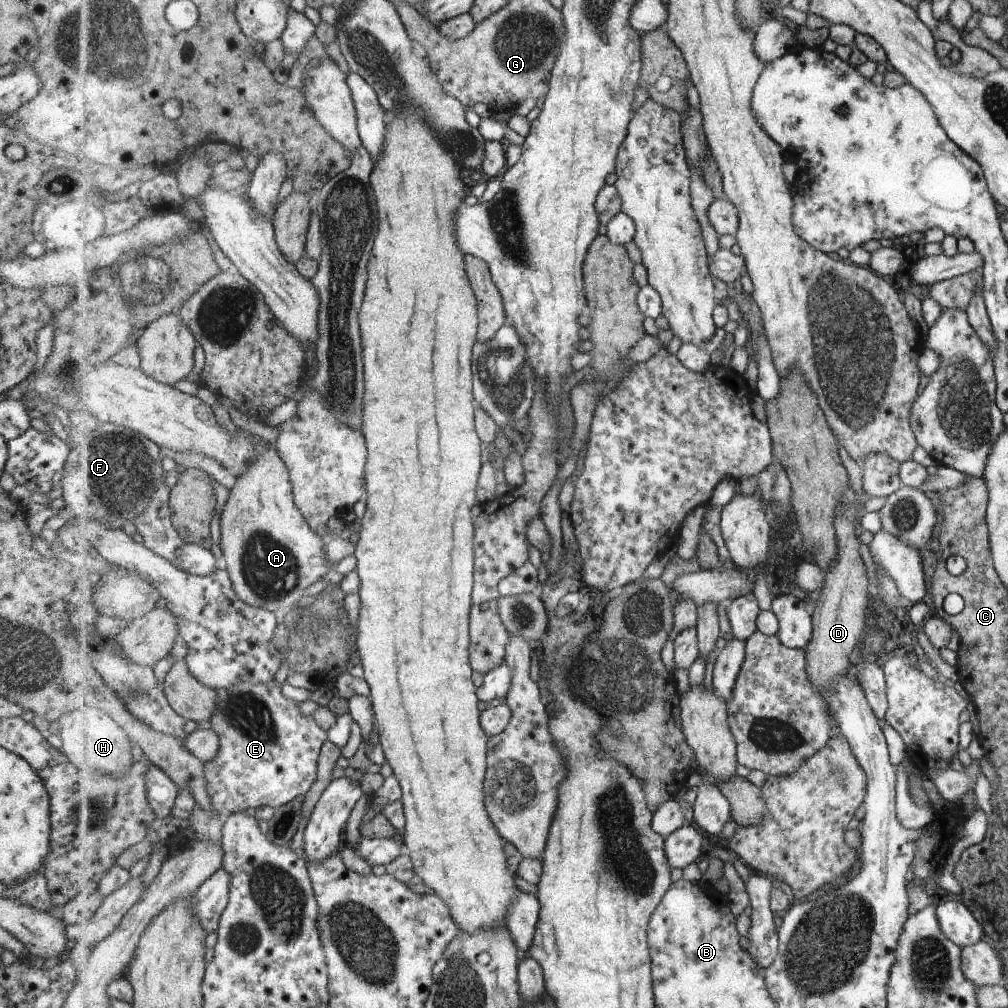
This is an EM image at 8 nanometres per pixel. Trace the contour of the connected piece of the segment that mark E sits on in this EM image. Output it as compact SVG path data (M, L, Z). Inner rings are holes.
M274 680L269 684L243 681L216 690L216 711L209 721L211 728L219 735L220 749L213 760L204 763L204 767L214 808L223 819L234 812L259 806L282 807L298 796L307 794L317 778L317 762L321 748L328 740L327 731L315 722L313 715L301 714L299 703L288 699L282 686Z

